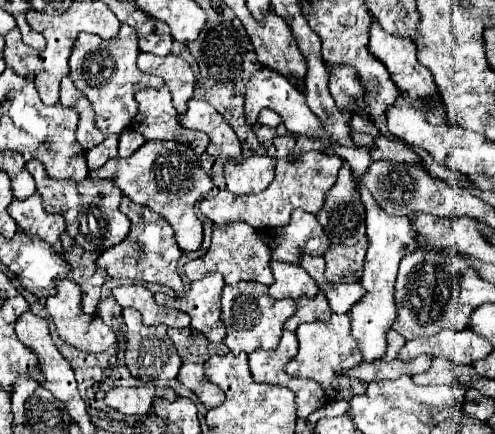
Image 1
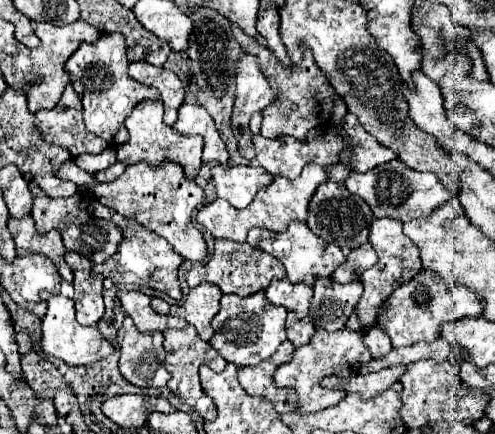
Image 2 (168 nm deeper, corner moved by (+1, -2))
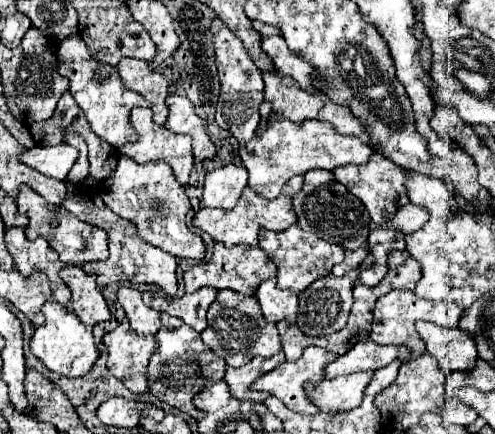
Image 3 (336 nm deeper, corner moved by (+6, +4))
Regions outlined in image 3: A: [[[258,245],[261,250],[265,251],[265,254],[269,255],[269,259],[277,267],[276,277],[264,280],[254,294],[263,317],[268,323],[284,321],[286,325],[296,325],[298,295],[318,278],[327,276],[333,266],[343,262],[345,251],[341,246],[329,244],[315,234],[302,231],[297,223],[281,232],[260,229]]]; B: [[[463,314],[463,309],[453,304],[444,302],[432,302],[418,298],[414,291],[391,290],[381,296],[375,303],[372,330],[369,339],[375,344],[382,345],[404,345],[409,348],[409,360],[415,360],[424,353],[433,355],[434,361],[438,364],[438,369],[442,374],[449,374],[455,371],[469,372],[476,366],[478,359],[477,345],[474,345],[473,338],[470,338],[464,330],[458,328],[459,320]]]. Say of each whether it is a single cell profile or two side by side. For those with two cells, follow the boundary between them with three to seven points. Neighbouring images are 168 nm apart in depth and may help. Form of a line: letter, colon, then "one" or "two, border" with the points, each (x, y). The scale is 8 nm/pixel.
A: two, border (276, 277), (276, 284), (279, 287), (288, 289), (297, 295)
B: two, border (457, 327), (418, 320), (414, 328), (424, 343), (426, 352)

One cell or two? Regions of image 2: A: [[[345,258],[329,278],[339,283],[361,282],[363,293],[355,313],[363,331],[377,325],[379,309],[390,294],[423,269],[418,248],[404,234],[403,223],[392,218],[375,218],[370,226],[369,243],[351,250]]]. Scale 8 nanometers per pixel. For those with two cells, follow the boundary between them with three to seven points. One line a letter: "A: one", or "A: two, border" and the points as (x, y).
A: two, border (369, 243), (376, 254), (376, 261), (359, 276), (359, 280)

